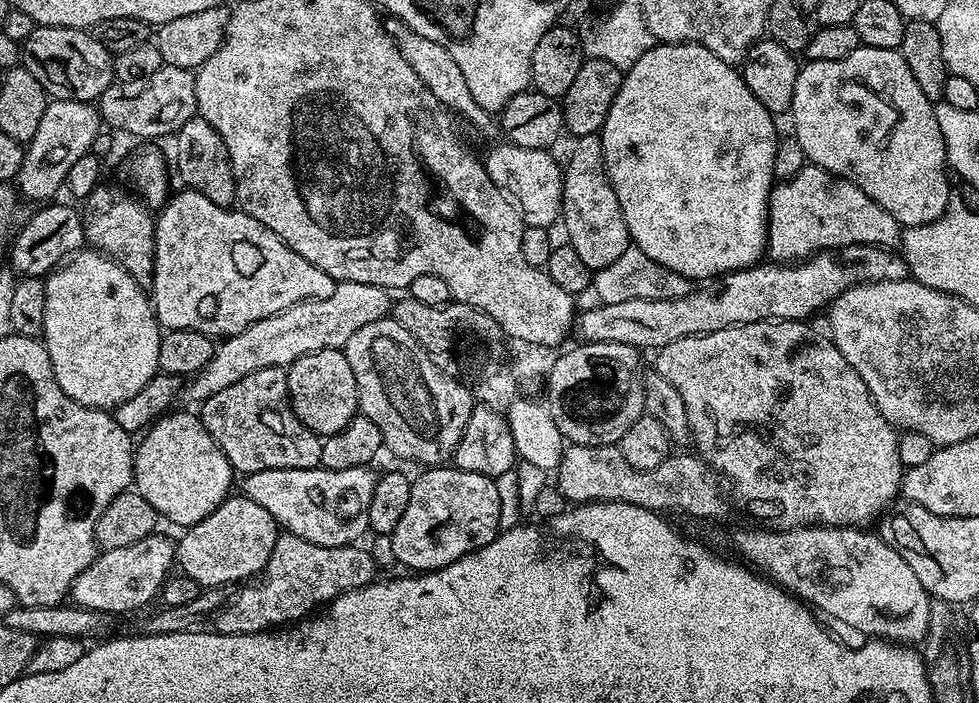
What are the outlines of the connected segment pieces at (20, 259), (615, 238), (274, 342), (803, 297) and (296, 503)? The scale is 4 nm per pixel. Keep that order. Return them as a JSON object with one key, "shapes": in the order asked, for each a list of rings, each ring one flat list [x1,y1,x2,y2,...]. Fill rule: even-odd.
{"shapes":[[[48,202,40,208,20,228,20,233,15,233,11,241,12,268,17,277,26,276,47,277,48,273,59,268,69,256,81,251,85,247,84,221,81,213,76,212,68,204]],[[599,135,579,137,573,144,576,145,568,156,568,164,566,160,562,168,562,225,568,231,567,243,574,246,582,262,586,262,586,266,593,270,602,269,622,257,630,245,626,218,618,206,618,194,614,194,614,186,610,186]],[[340,282,337,283,334,294,330,294,330,298,303,300,270,318,262,318,246,326,246,330,221,339,215,345,204,369,195,373,183,385,182,400,184,396,185,402,188,403,185,405,199,406,214,394,218,394,218,390,226,390,226,386,234,386,234,382,246,378,246,374,254,374,254,370,287,369,288,365,306,354,314,354,327,348,343,349,354,333,362,330,362,326,378,322,389,315,394,300,388,296,391,296,389,289,373,284]],[[851,244,842,248,839,253,825,250,798,263,762,262,742,271,729,272,712,283,699,287,702,288,700,290,693,289,687,295,674,299,632,298,628,302,609,305,601,303,600,307,580,312,577,315,574,321,574,332,575,335,578,334,584,339,581,341,592,346,625,344,628,348,659,350,678,338,713,333,714,330,726,329,734,324,749,324,764,320,806,320,810,318,808,316,819,309,821,311,841,293,856,284,909,279,911,272,908,263,905,262,901,253,892,251,894,250,885,245]],[[313,466,310,468,303,468,302,470,258,470,257,472,249,472,243,477,244,488,242,488,243,495,248,496,254,502,258,502,258,506,263,506,266,510,270,510,270,514,276,520,277,525,285,532,293,532,303,539,314,542,320,547,342,547,344,545,355,545,360,539,359,536,363,532,369,531,368,515,370,514,370,498,374,494,374,486,376,485,378,476,377,473,372,473,371,467,365,466,362,468,351,468,350,470,330,470,329,468,321,468]]]}

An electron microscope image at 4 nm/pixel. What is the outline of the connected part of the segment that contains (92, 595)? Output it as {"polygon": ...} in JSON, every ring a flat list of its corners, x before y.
{"polygon":[[160,535,142,538,142,542,134,542,134,546,118,546,118,550,101,551,92,564,72,580,71,603,91,612,117,614,132,612,152,599,156,600,176,560,176,544]]}

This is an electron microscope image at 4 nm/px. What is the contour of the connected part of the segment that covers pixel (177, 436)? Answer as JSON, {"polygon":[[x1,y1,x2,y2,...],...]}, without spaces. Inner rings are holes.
{"polygon":[[192,410,176,411,161,416,139,437,134,448,134,488,142,494,142,498,146,498,146,502,150,502,150,506,154,506,157,517,164,519,165,516,170,523,180,524,181,529,186,529,202,522,202,518,209,516,223,500,228,499,233,491,234,469,200,421,199,415]]}

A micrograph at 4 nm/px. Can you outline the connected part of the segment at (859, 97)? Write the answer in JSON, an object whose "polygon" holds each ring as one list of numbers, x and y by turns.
{"polygon":[[861,46,834,62,808,60,801,67,798,82,794,82,791,116,796,127,794,139,802,146,805,161,858,186,904,228,934,222,950,206,948,155,942,130,938,130,936,109,933,101,922,94,899,50]]}

